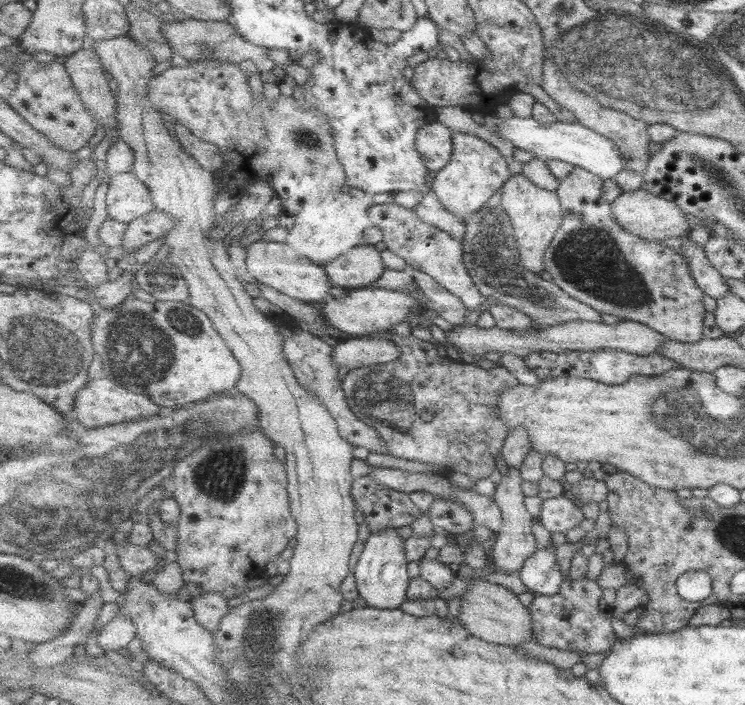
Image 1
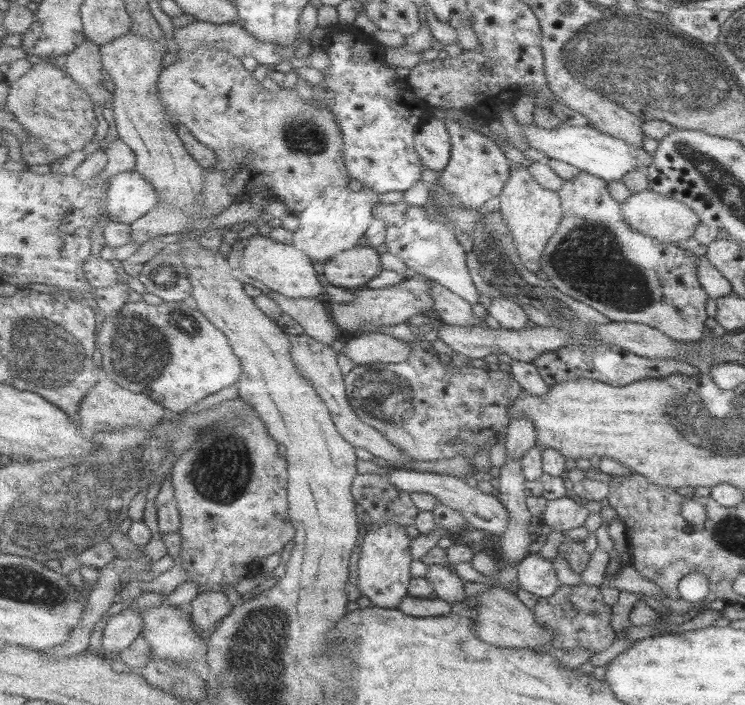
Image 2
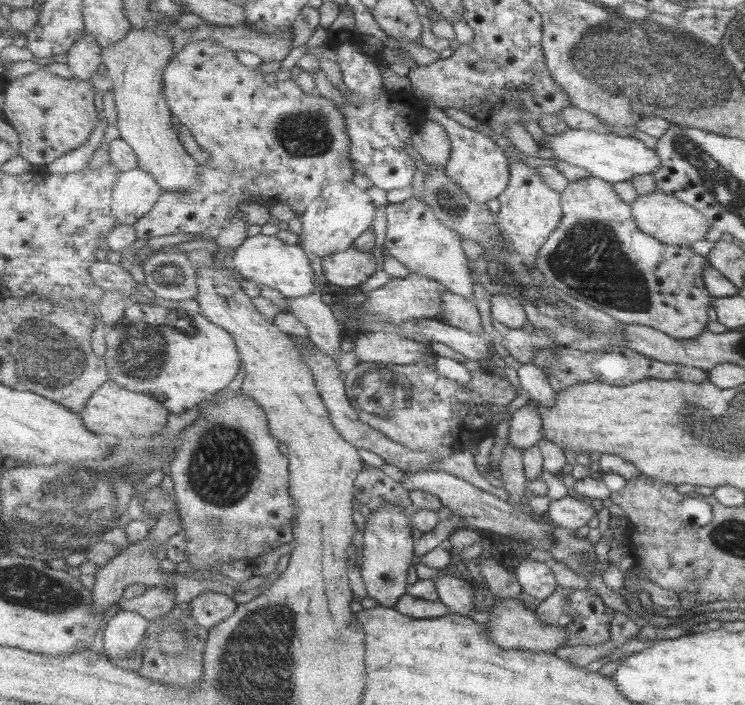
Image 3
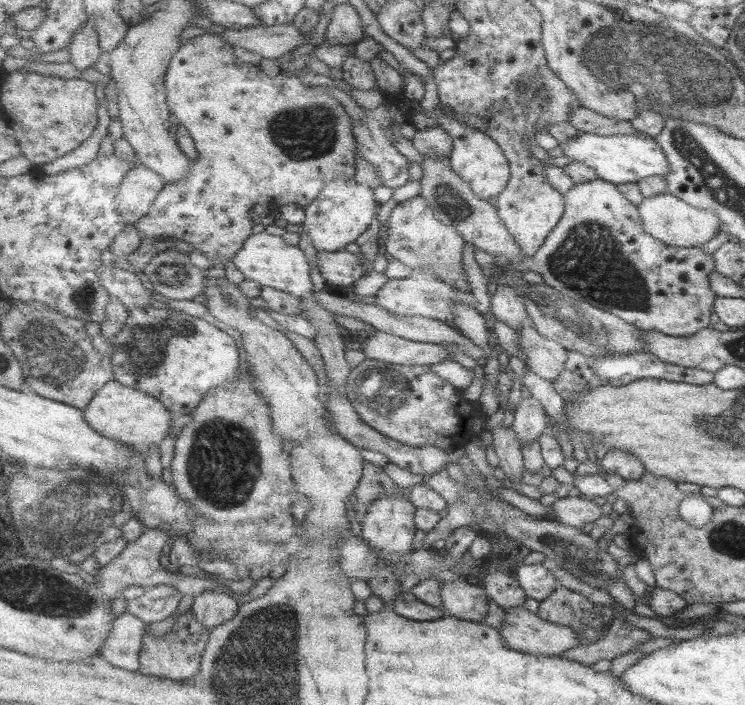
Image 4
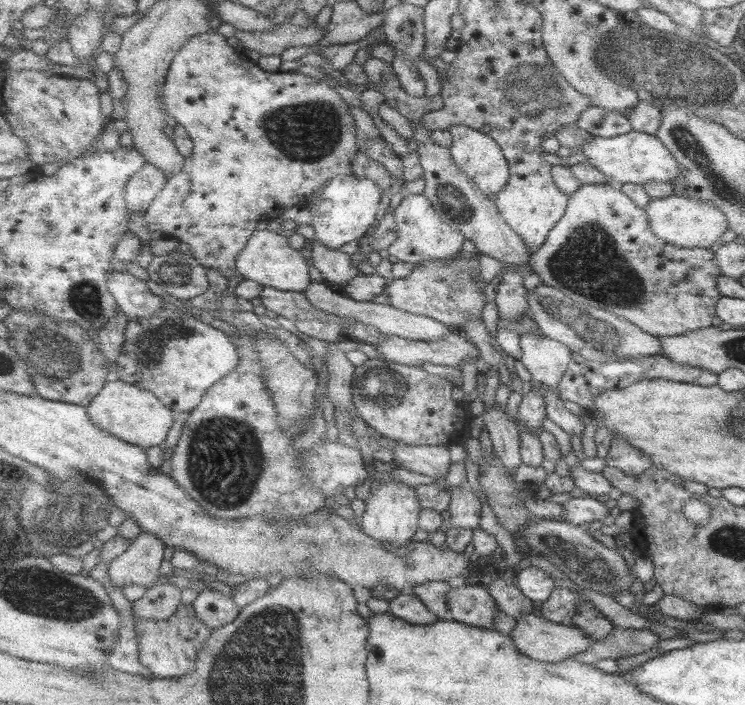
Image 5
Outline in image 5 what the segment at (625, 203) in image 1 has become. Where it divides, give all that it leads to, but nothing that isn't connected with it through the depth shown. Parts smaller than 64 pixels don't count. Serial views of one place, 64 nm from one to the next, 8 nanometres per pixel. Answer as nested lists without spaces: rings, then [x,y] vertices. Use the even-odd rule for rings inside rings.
[[[670,195],[662,198],[650,199],[643,208],[649,215],[650,226],[658,238],[669,244],[686,248],[714,249],[722,244],[722,236],[728,229],[726,216],[720,209],[711,204],[705,204],[687,196]]]

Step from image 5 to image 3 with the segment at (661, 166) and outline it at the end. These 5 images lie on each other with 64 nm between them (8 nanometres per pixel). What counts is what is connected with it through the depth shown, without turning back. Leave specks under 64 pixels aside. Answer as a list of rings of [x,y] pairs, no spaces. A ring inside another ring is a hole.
[[[570,129],[564,134],[546,134],[546,147],[550,148],[556,157],[564,162],[569,162],[576,166],[586,168],[592,175],[602,178],[610,183],[630,181],[632,176],[636,174],[653,174],[655,170],[662,165],[661,159],[658,158],[656,150],[648,148],[642,141],[637,138],[621,136],[615,133],[600,133],[589,129]]]

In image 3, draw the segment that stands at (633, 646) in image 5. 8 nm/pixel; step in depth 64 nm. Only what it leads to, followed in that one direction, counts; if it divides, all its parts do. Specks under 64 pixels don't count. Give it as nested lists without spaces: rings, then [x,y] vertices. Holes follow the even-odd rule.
[[[616,611],[614,617],[612,640],[607,644],[580,645],[570,647],[560,647],[554,654],[559,658],[565,659],[570,664],[587,667],[592,662],[600,661],[602,657],[609,656],[616,647],[621,647],[626,641],[637,638],[640,627],[636,622],[628,617],[624,612]]]

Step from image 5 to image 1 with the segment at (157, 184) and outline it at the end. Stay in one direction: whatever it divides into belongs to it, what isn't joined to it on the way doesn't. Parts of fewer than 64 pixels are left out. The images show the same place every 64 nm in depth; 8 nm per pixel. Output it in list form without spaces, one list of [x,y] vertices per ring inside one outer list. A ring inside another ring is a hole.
[[[135,172],[116,175],[107,192],[108,212],[113,219],[130,224],[158,208],[154,194]]]

